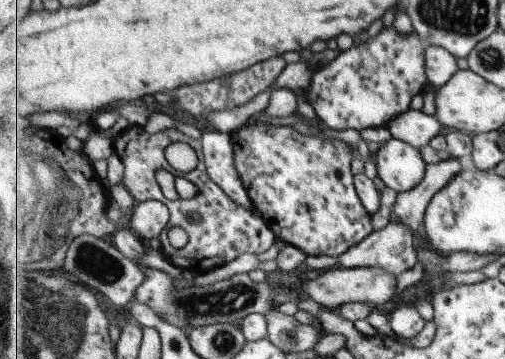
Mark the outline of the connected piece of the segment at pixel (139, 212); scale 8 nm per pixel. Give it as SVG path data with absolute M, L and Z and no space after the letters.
M160 200L140 202L131 215L130 227L148 240L157 237L170 227L171 209Z

